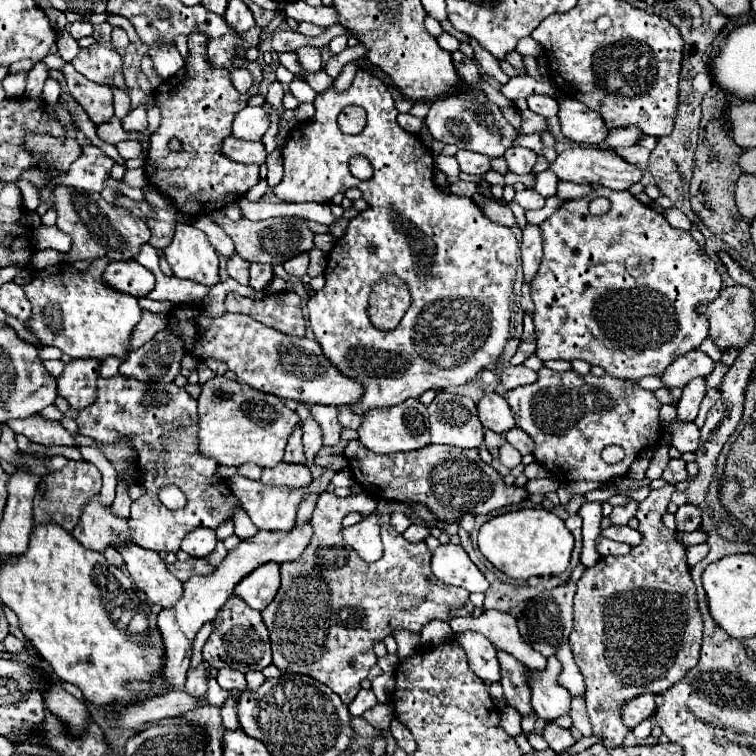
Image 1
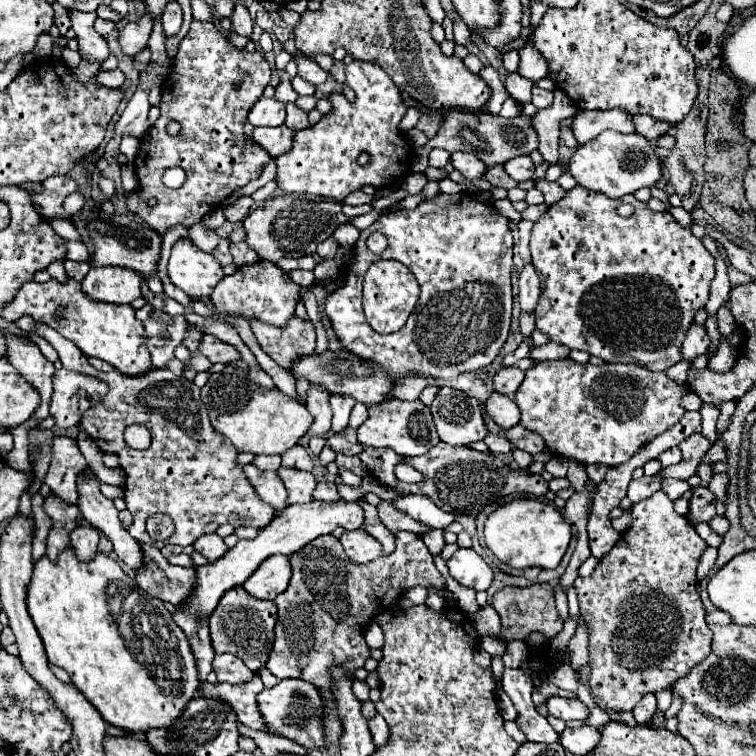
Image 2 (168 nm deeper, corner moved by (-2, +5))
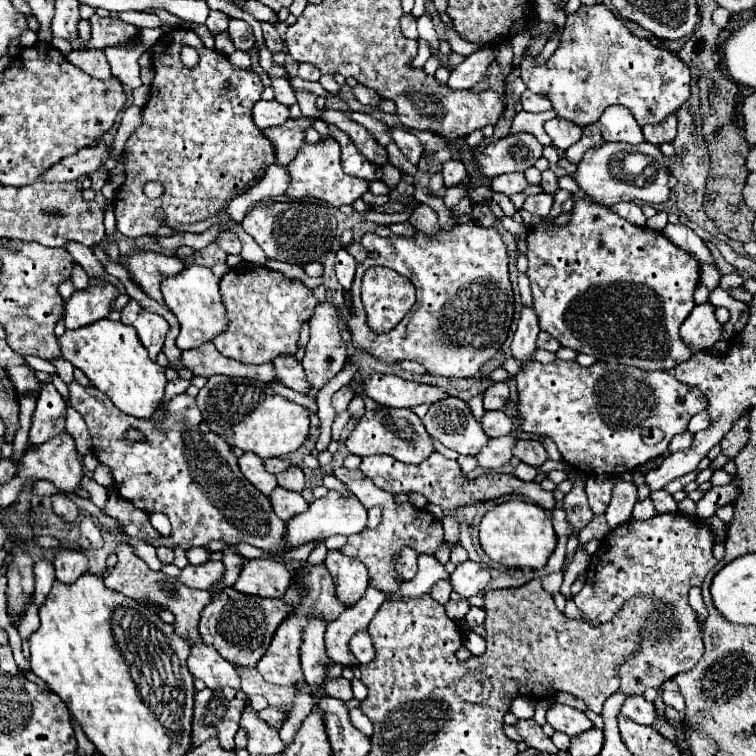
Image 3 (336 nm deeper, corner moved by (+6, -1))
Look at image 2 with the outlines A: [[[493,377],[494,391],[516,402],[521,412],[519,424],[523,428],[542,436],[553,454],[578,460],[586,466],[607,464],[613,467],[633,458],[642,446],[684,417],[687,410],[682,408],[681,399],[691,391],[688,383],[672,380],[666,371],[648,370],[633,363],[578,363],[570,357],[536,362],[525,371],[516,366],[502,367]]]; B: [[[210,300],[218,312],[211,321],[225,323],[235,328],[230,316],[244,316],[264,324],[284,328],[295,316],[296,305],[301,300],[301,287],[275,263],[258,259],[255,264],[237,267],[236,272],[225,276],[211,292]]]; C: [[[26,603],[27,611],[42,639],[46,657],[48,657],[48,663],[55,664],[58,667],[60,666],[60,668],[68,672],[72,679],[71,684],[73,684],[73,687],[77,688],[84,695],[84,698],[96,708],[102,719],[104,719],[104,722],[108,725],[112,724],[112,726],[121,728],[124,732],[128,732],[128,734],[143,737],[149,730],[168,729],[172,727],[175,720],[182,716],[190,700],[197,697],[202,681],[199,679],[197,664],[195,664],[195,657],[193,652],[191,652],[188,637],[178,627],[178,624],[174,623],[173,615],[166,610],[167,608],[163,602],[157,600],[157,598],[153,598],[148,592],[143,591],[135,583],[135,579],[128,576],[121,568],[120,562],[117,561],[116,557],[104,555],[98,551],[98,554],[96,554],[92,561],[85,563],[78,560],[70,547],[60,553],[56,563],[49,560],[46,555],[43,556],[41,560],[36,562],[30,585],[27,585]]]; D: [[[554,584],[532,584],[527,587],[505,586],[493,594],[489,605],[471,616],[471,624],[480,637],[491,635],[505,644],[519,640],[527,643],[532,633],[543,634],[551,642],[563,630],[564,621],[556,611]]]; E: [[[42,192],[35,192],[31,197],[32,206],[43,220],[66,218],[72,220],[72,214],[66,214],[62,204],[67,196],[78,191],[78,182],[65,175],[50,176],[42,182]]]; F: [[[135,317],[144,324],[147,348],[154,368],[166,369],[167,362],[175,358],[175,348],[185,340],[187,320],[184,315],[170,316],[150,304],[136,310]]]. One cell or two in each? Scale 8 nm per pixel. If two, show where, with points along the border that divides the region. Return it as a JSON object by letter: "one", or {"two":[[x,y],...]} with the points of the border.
{"A":{"two":[[524,371],[523,379],[515,391],[514,398]]},"B":"one","C":"one","D":{"two":[[490,603],[500,618],[499,632],[501,638]]},"E":"one","F":"one"}

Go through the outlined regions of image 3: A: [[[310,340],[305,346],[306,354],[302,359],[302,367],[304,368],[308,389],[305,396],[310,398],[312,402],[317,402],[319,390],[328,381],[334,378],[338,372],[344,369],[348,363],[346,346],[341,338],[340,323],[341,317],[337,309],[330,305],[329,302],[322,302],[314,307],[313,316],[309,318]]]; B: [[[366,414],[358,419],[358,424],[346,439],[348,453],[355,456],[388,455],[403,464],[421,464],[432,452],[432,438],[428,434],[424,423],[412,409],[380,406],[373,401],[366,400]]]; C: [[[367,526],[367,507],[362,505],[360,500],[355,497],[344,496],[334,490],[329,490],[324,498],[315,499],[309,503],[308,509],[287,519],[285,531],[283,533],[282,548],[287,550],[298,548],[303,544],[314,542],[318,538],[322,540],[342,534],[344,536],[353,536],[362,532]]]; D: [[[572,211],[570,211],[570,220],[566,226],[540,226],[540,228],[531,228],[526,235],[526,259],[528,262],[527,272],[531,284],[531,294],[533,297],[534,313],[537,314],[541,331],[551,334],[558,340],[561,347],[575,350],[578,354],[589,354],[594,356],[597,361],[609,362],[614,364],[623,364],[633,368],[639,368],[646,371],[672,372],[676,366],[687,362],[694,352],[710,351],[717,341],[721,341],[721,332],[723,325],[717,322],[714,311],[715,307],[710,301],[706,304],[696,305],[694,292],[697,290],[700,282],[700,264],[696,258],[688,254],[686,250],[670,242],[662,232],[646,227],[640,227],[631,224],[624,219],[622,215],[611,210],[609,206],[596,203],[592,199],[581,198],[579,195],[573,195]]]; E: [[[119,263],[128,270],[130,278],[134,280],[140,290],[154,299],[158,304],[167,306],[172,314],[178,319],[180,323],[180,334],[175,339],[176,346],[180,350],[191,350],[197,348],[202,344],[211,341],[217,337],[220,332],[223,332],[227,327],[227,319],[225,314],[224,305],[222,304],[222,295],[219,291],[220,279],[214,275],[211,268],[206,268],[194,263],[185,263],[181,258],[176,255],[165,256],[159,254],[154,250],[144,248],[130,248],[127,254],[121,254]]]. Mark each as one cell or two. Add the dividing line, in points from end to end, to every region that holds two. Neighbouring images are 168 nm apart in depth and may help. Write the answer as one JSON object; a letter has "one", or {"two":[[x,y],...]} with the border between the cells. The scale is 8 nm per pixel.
{"A":"one","B":"one","C":"one","D":{"two":[[697,305],[681,322],[678,329],[680,338],[694,351]]},"E":{"two":[[186,263],[176,273],[168,275],[161,281],[160,291],[165,304]]}}

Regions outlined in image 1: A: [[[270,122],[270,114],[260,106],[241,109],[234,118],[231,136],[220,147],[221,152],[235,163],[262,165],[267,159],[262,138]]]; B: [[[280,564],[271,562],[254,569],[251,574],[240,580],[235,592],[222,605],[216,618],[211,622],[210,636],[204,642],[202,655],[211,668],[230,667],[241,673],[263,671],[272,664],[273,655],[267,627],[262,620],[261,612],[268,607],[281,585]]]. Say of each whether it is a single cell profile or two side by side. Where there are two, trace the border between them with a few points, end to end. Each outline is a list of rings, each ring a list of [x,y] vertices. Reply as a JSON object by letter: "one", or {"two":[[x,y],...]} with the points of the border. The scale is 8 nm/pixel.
{"A":{"two":[[231,135],[243,140],[259,140],[261,142]]},"B":{"two":[[234,594],[247,604],[260,612]]}}

